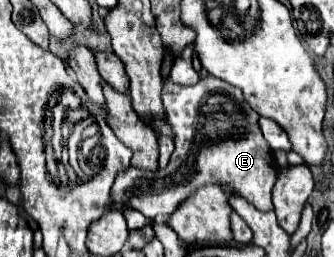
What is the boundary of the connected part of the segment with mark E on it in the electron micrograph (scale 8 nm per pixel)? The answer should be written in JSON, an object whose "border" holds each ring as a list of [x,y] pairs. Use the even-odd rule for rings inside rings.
{"border":[[[206,76],[194,86],[178,86],[174,82],[166,82],[162,88],[162,104],[164,104],[164,114],[166,120],[170,122],[174,130],[174,142],[176,150],[164,170],[158,172],[146,172],[138,168],[128,168],[128,172],[118,174],[114,186],[112,186],[112,210],[126,210],[134,208],[140,210],[146,218],[164,218],[168,216],[184,198],[188,198],[196,188],[204,184],[228,184],[230,190],[236,190],[240,196],[244,196],[250,204],[254,204],[258,210],[266,212],[272,210],[272,200],[270,192],[276,182],[276,166],[270,162],[272,150],[268,142],[264,140],[260,128],[258,128],[258,114],[244,102],[242,92],[236,90],[234,86],[214,78]]]}

